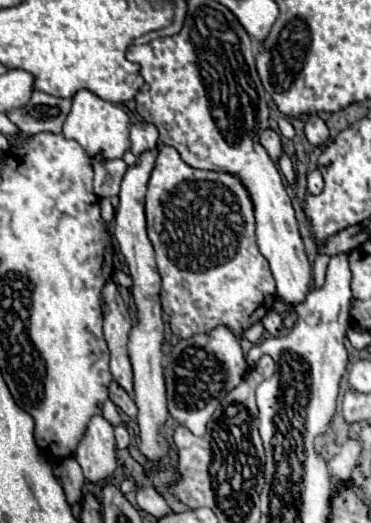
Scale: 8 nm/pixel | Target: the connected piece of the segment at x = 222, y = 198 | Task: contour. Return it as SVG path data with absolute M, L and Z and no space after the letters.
M158 145L156 165L152 169L146 193L146 219L148 239L154 245L156 263L162 277L162 309L170 315L170 329L174 335L188 339L226 325L240 339L250 325L258 323L272 309L276 283L266 257L256 249L252 201L236 177L230 173L194 169L180 159L176 149Z

